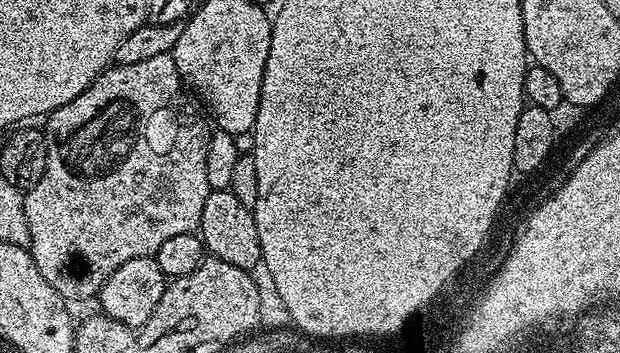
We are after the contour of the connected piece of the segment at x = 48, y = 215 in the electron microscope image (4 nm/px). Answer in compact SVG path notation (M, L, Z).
M167 53L154 55L154 59L142 59L142 63L113 64L103 73L99 73L94 83L90 83L90 87L82 91L82 95L70 99L70 103L48 114L48 126L43 126L42 129L48 147L45 173L38 183L34 183L31 189L24 193L26 227L30 227L30 243L26 248L31 253L38 271L42 271L42 279L46 279L46 283L50 283L50 287L54 287L54 291L58 291L60 296L69 302L84 301L87 297L95 298L106 279L110 279L110 275L114 275L114 271L118 271L122 263L130 263L130 259L139 257L155 257L158 247L162 247L166 239L171 239L174 235L196 233L199 230L202 207L210 192L206 183L206 147L210 125L203 116L200 118L196 114L196 109L188 102L187 96L189 97L189 94L184 82L180 80L174 59L171 53Z

